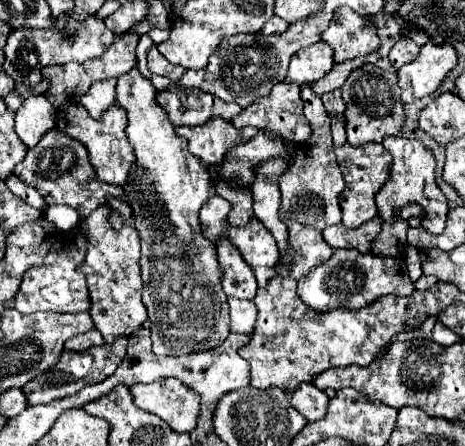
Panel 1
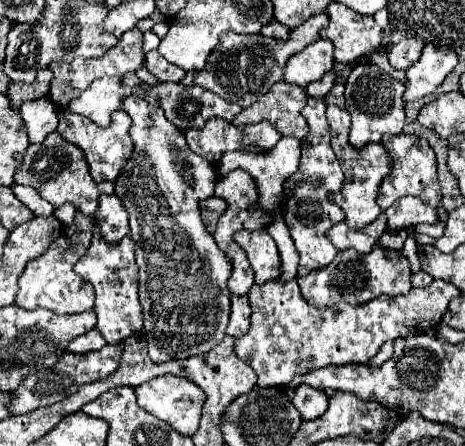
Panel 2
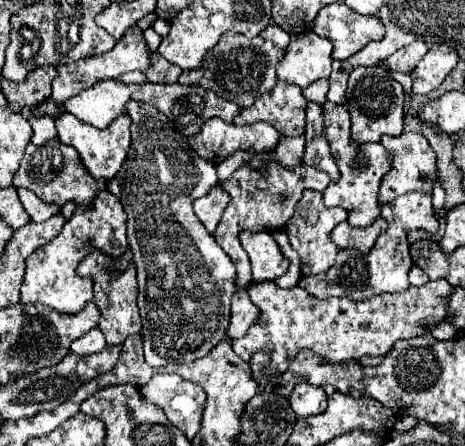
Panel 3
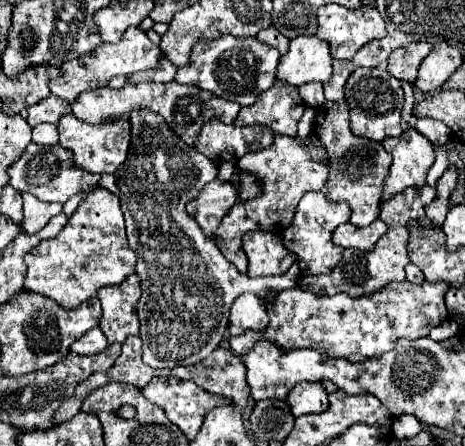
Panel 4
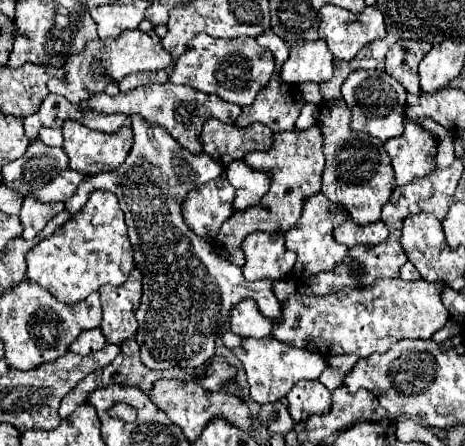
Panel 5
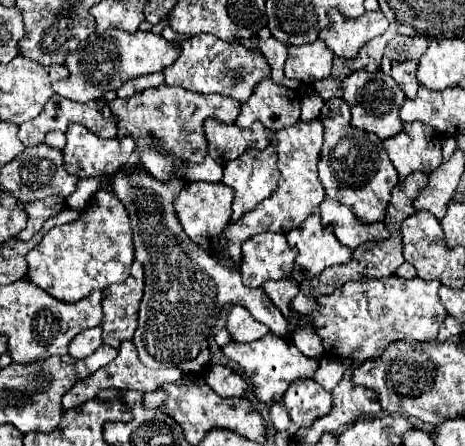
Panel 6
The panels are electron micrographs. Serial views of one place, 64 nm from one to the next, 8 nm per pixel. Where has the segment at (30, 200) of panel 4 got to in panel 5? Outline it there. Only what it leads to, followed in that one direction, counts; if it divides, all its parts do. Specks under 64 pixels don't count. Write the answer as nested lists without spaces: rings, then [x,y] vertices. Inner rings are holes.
[[[30,196],[24,198],[22,210],[20,210],[20,220],[24,226],[22,238],[32,240],[46,226],[46,222],[62,210],[64,210],[64,202],[40,202]]]

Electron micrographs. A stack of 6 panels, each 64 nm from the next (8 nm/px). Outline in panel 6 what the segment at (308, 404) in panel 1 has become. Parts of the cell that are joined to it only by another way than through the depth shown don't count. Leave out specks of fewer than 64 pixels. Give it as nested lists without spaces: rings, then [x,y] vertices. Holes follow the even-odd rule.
[[[296,380],[284,392],[284,408],[290,420],[298,426],[308,426],[312,420],[326,416],[332,408],[332,396],[314,380]]]

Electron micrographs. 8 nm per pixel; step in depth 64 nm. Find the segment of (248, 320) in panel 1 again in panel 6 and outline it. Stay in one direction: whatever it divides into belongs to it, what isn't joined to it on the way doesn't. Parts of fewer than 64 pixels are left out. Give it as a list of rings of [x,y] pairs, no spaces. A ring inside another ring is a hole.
[[[232,306],[230,312],[228,312],[228,320],[226,320],[226,330],[230,332],[232,336],[232,342],[240,342],[240,344],[246,344],[246,342],[254,342],[262,336],[266,336],[270,330],[256,322],[250,312],[242,306]]]

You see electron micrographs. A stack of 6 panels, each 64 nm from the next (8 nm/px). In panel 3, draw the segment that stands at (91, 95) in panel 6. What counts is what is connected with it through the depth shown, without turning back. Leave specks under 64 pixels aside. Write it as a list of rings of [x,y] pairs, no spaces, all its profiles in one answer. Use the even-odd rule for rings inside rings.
[[[136,26],[126,30],[126,34],[116,42],[116,46],[100,56],[88,56],[88,58],[80,58],[76,62],[70,62],[70,64],[64,64],[64,66],[58,66],[58,76],[54,78],[52,82],[52,98],[58,100],[58,102],[66,102],[68,98],[80,94],[82,90],[90,88],[92,84],[96,82],[102,82],[102,80],[110,80],[110,78],[116,78],[124,72],[132,72],[132,70],[148,70],[148,64],[150,64],[150,48],[146,46],[146,40],[144,40],[144,34],[142,30],[138,30]]]

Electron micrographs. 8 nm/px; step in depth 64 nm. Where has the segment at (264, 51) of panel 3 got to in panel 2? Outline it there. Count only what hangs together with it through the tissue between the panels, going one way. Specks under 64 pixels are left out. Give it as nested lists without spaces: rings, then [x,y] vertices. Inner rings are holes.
[[[318,14],[308,18],[302,26],[298,26],[294,32],[290,32],[290,40],[274,40],[264,38],[262,34],[246,36],[236,32],[226,32],[220,36],[218,46],[212,50],[212,54],[206,60],[206,66],[200,72],[186,72],[186,76],[180,80],[184,86],[202,86],[210,92],[216,92],[224,100],[232,100],[234,104],[240,104],[240,108],[252,106],[258,96],[266,94],[276,82],[282,80],[282,68],[286,66],[288,58],[302,50],[306,44],[316,40],[320,34],[320,28],[328,26],[328,16]]]

